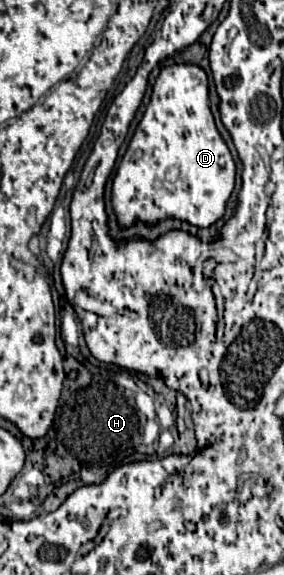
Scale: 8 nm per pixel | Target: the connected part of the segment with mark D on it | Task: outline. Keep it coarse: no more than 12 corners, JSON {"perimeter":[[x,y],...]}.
{"perimeter":[[197,63],[163,67],[113,177],[121,229],[209,229],[235,189]]}

